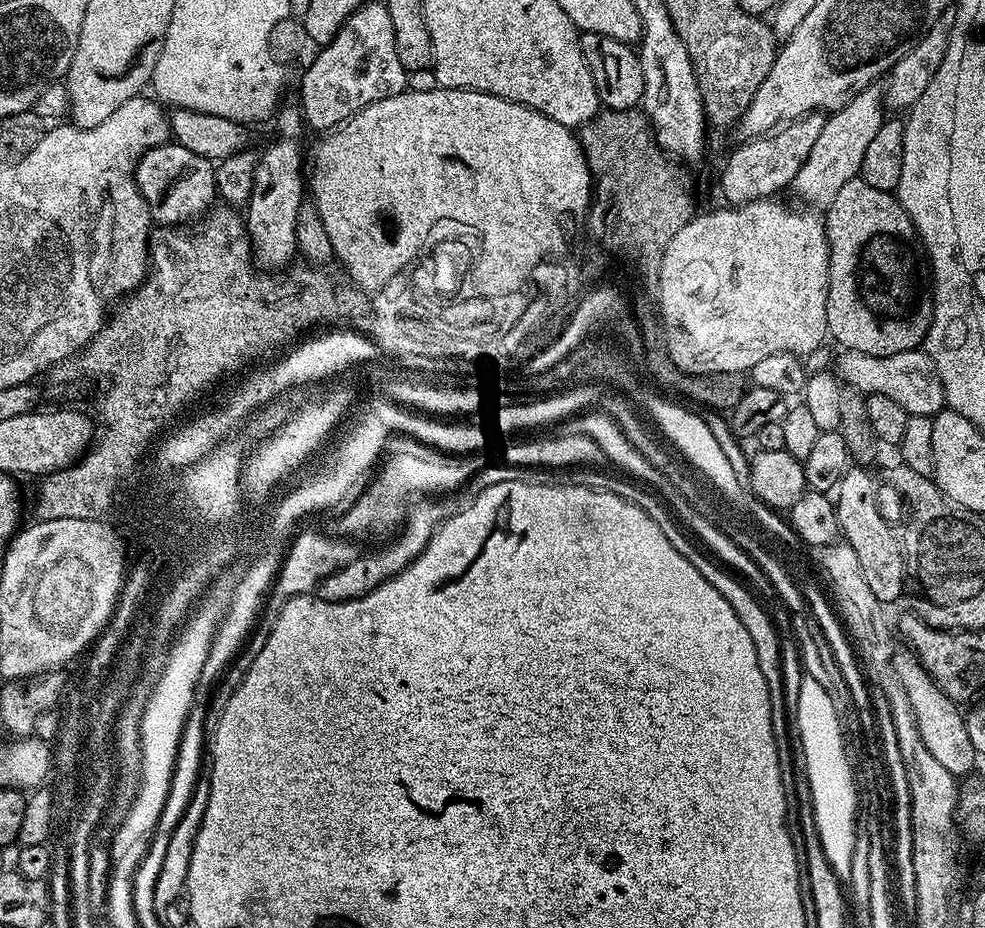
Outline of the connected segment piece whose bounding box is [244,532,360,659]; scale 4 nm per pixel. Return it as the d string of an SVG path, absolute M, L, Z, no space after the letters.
M301 532L293 539L284 556L278 580L273 583L270 600L265 601L261 618L255 625L254 631L247 639L245 653L252 656L252 659L258 658L259 651L266 646L270 632L274 628L274 623L278 620L278 614L286 601L295 596L307 595L313 593L315 588L325 580L326 577L343 569L348 563L359 556L359 549L352 546L347 547L345 542L338 538L330 538L318 532Z

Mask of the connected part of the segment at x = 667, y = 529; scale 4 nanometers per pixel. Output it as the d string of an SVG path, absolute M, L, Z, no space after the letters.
M572 470L567 473L569 476L566 476L566 480L567 483L574 486L600 488L603 492L618 494L618 498L622 498L631 504L637 504L643 512L650 514L650 518L654 518L654 522L658 522L662 534L666 534L666 538L670 538L670 546L674 546L674 550L678 550L678 554L682 554L682 558L686 558L686 562L690 562L694 566L694 570L698 570L698 574L702 574L702 578L706 578L706 582L710 582L710 586L714 586L714 590L718 590L718 594L722 594L722 598L726 598L726 602L730 602L730 606L734 606L734 614L738 614L738 618L742 618L742 626L746 626L750 638L754 638L754 650L758 650L758 666L762 670L770 690L770 726L774 730L774 746L778 746L778 770L782 770L782 790L789 802L795 801L794 767L791 757L790 737L787 733L787 720L789 716L787 714L787 706L784 705L784 689L780 687L779 679L779 675L784 672L777 671L781 664L776 660L776 649L782 646L782 639L776 633L776 628L772 625L772 620L768 617L767 610L755 600L757 597L747 583L742 582L743 584L739 584L738 581L740 580L731 571L725 570L715 559L709 558L693 543L689 533L677 523L672 512L647 487L641 486L636 482L629 482L624 478L620 478L622 480L615 480L614 477L607 476L604 472L606 471Z

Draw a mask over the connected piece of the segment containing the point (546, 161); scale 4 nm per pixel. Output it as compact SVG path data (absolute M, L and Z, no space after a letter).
M431 87L425 92L405 90L397 96L382 98L366 106L335 130L329 131L325 135L328 137L317 146L312 156L312 173L307 173L306 184L310 189L310 199L316 204L318 218L322 218L322 226L326 226L326 234L330 237L332 256L340 259L341 266L348 271L347 279L357 289L376 288L376 284L384 284L384 280L388 280L388 272L396 272L396 268L400 268L400 264L404 264L404 260L416 252L416 244L420 244L420 236L424 236L428 220L436 220L436 216L456 216L456 220L468 220L468 224L476 224L476 228L484 232L484 248L488 248L488 252L484 252L484 264L480 264L480 268L484 268L484 272L480 272L480 288L484 288L484 292L500 292L500 288L512 288L512 284L524 276L524 268L528 268L536 256L544 256L544 252L560 248L560 244L572 236L572 228L585 227L589 205L594 200L594 189L577 133L538 110L510 102L506 98L498 98L489 92L475 92L469 88Z

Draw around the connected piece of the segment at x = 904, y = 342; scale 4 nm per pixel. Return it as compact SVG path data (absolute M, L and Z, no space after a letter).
M854 179L846 182L826 205L822 219L828 235L828 336L841 344L841 349L875 356L902 354L919 349L930 330L933 301L920 296L920 283L926 280L926 260L916 256L918 237L912 220L895 195L874 190L870 182Z

